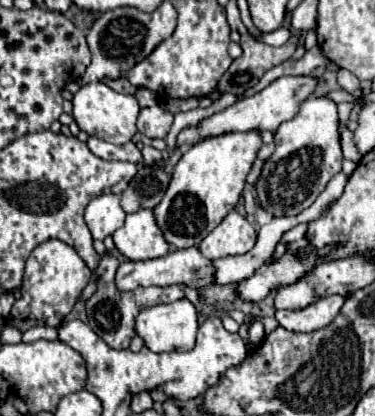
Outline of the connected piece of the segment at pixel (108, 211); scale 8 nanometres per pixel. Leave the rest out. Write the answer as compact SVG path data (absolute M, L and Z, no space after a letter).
M112 192L96 196L84 212L84 220L96 240L104 240L116 232L124 224L124 218L126 212L120 206L120 198Z

